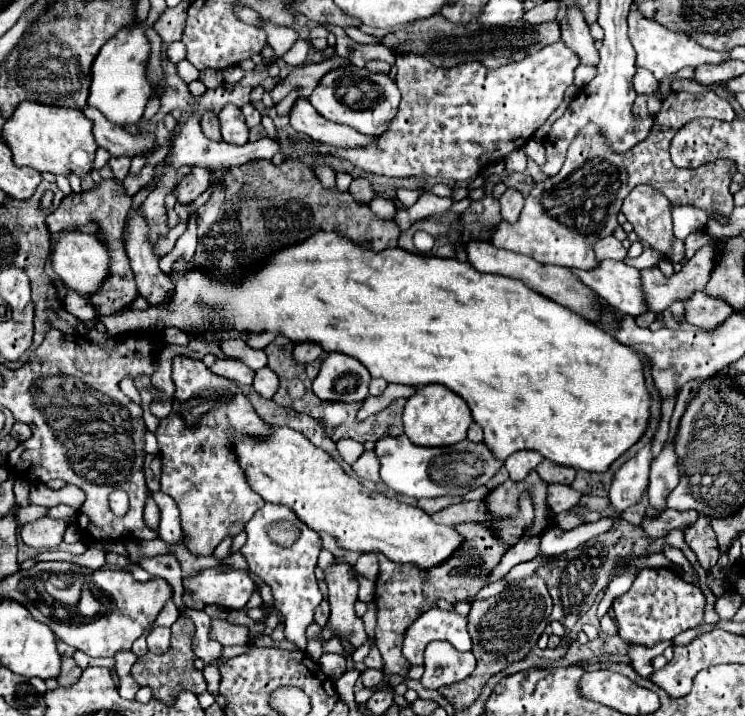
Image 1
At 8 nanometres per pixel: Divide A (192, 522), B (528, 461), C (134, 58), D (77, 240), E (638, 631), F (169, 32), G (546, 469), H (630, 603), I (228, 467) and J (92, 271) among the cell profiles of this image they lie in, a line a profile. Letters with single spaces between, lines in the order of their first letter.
A I
B
C
D J
E H
F
G

